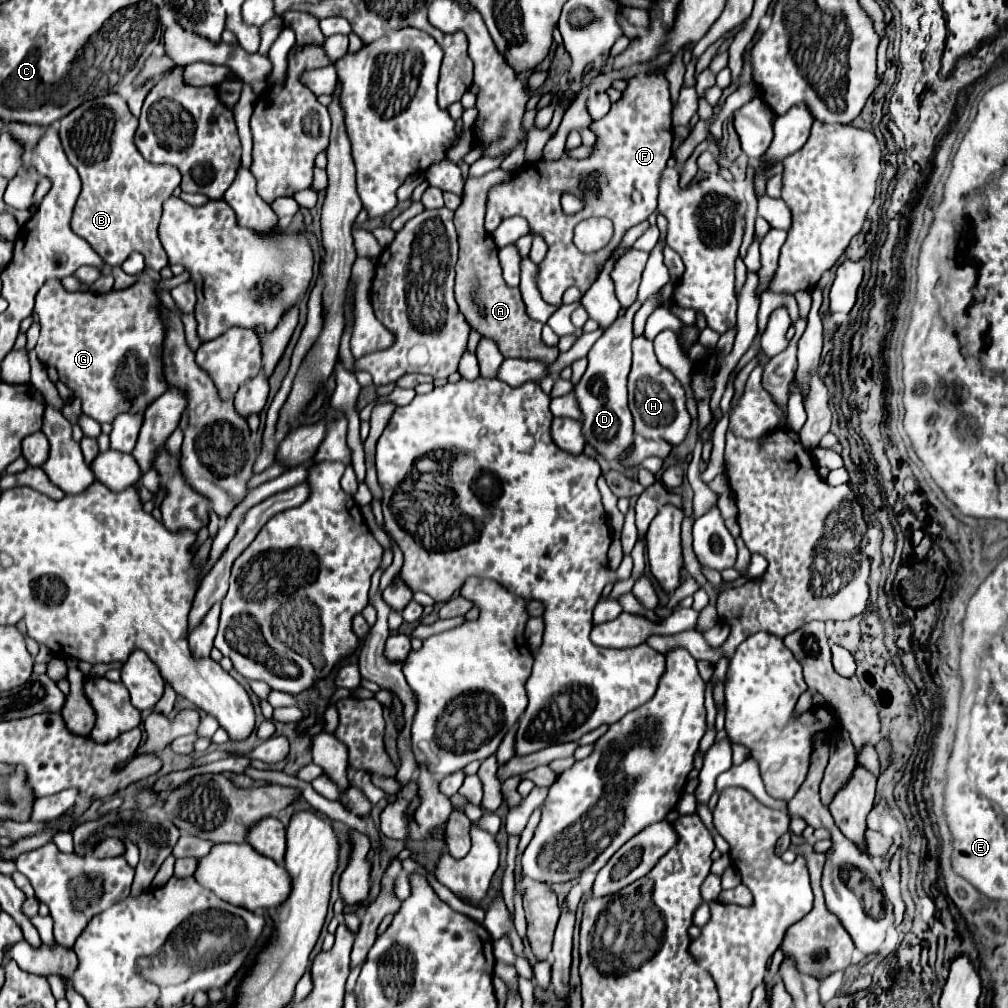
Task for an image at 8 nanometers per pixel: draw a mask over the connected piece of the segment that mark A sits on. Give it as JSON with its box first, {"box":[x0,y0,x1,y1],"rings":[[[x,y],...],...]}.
{"box":[455,169,559,363],"rings":[[[495,169],[479,179],[469,177],[465,181],[461,205],[455,211],[455,229],[459,237],[459,261],[457,261],[457,275],[455,275],[455,299],[459,305],[459,311],[463,313],[465,321],[475,329],[481,337],[487,337],[497,343],[501,355],[517,357],[517,359],[543,359],[547,363],[553,363],[559,355],[557,347],[549,347],[541,341],[541,323],[533,321],[525,313],[525,303],[521,299],[519,289],[509,287],[503,281],[501,265],[497,257],[497,245],[491,237],[491,233],[485,231],[483,219],[485,219],[485,207],[487,207],[487,195],[489,189],[501,183],[509,183],[513,179],[511,173],[503,169]]]}

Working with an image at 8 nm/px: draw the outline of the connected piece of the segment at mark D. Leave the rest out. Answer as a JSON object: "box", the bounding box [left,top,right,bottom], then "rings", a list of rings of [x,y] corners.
{"box":[575,301,641,463],"rings":[[[635,301],[623,317],[619,317],[599,339],[597,343],[591,347],[587,359],[589,359],[589,367],[583,373],[581,381],[575,385],[575,399],[579,403],[579,409],[583,413],[583,437],[587,441],[587,445],[591,445],[595,449],[595,453],[599,453],[601,457],[605,457],[609,463],[611,461],[619,461],[631,447],[633,447],[633,417],[631,411],[627,407],[627,375],[629,375],[629,367],[631,367],[631,339],[633,339],[633,315],[635,311],[641,307],[641,301]]]}

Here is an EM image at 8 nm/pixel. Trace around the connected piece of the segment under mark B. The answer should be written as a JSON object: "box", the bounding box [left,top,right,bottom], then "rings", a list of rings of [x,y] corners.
{"box":[59,95,181,271],"rings":[[[121,95],[85,101],[61,119],[59,135],[65,155],[83,181],[71,227],[111,267],[121,265],[129,253],[139,251],[145,255],[147,267],[161,271],[167,265],[167,253],[157,237],[161,205],[179,185],[181,175],[171,165],[163,167],[145,161],[133,145],[135,129],[137,117],[129,113]]]}

